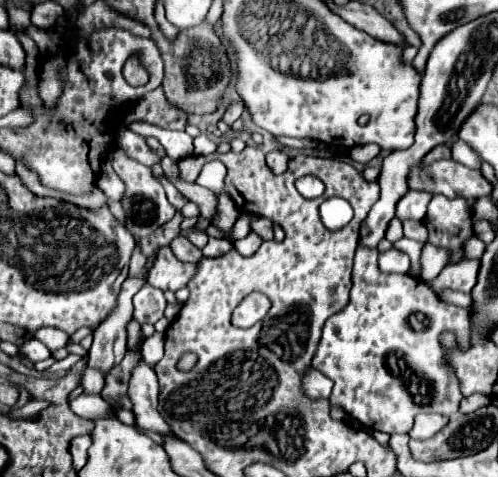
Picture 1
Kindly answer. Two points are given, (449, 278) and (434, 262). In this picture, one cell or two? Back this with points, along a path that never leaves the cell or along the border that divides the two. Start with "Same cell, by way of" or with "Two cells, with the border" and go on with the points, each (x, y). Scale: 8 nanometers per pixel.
Two cells, with the border (426, 281), (433, 280), (433, 278), (437, 278), (437, 276), (441, 273), (441, 270), (443, 270), (443, 268), (446, 268), (451, 263)

